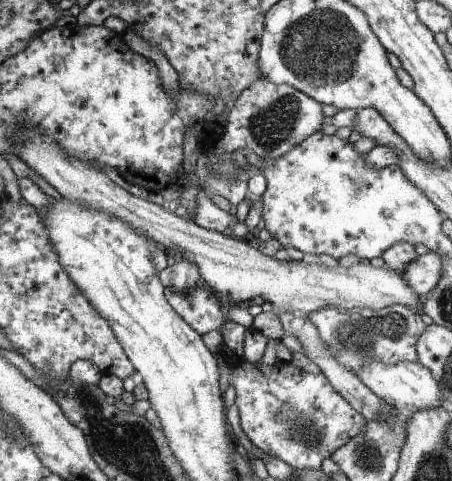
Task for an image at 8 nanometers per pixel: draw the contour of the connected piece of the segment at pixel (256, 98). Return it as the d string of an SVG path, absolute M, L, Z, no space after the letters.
M259 80L244 90L234 108L224 114L226 131L219 142L218 154L227 156L239 149L249 149L266 162L278 161L318 131L325 118L322 107L295 87Z

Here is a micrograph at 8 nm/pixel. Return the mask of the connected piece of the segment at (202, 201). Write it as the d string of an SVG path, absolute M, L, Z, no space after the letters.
M204 189L198 192L198 198L196 198L196 210L194 210L195 224L210 231L216 231L218 233L224 233L224 230L229 230L230 226L234 225L238 221L236 215L232 215L230 212L220 210L211 199L204 194Z

